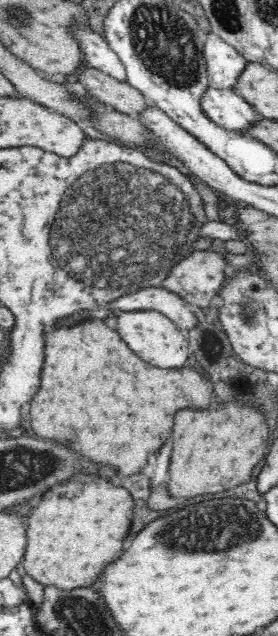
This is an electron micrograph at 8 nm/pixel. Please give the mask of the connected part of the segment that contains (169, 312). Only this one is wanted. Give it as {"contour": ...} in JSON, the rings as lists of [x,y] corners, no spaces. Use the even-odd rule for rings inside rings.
{"contour":[[[145,288],[128,293],[108,305],[108,309],[122,311],[158,311],[168,317],[183,332],[197,326],[197,316],[189,309],[187,303],[177,293],[165,288]]]}

